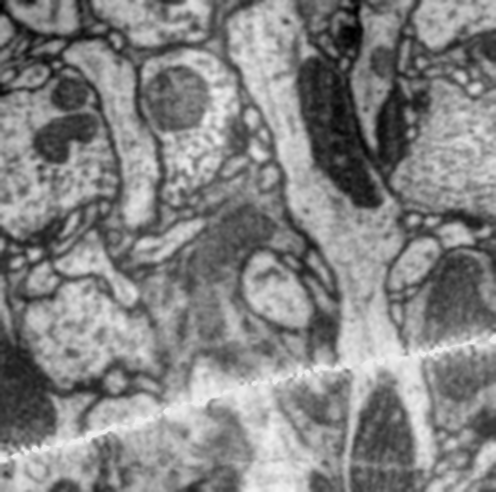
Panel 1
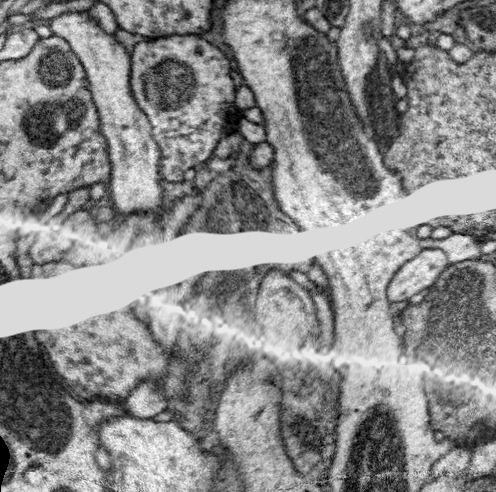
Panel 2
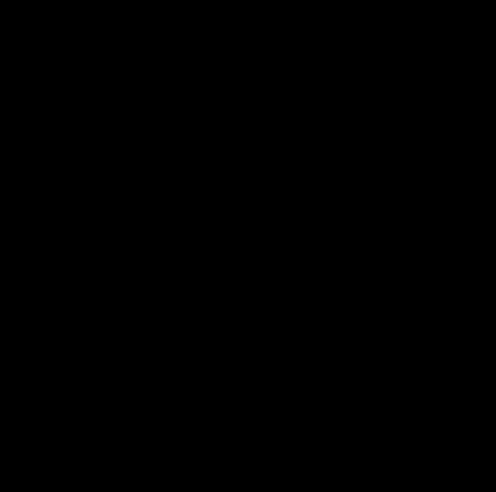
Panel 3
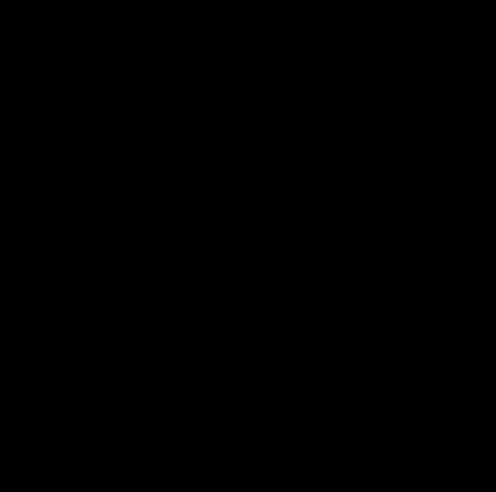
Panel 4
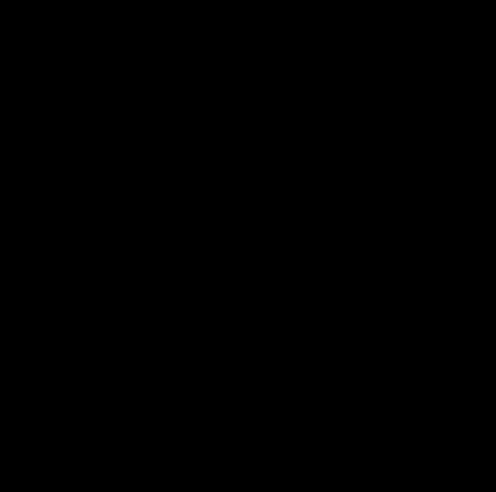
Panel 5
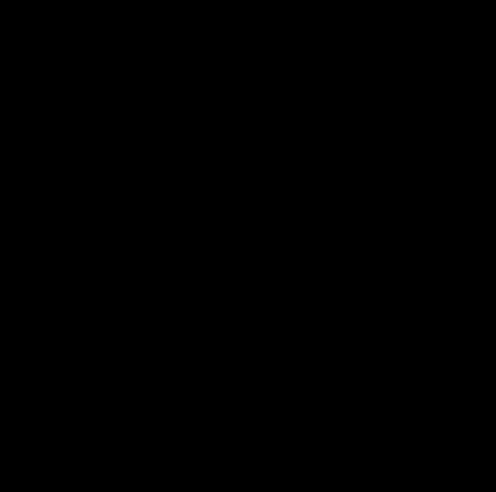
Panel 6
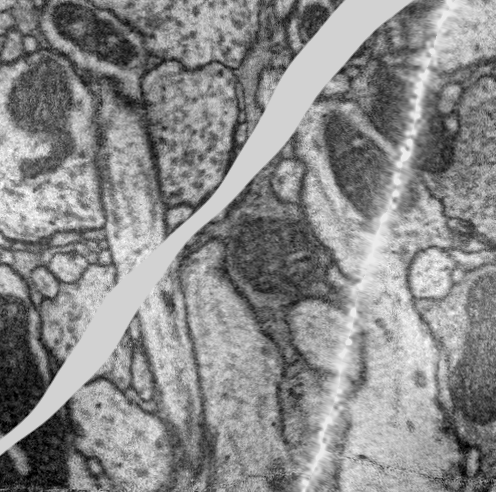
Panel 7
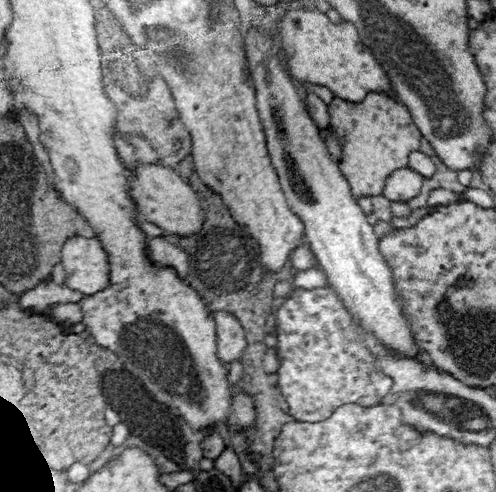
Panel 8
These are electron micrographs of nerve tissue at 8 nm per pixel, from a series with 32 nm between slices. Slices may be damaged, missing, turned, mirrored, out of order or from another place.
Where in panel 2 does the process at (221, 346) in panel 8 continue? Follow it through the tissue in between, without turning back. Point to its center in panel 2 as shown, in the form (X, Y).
(261, 155)

